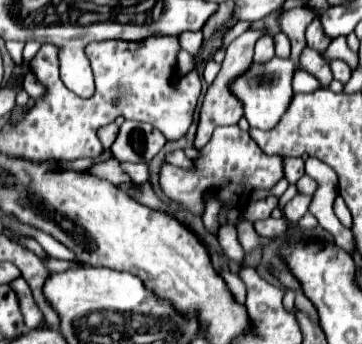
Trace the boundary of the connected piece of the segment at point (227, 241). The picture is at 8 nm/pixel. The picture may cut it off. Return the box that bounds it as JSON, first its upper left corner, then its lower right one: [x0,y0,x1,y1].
[216,223,244,265]

